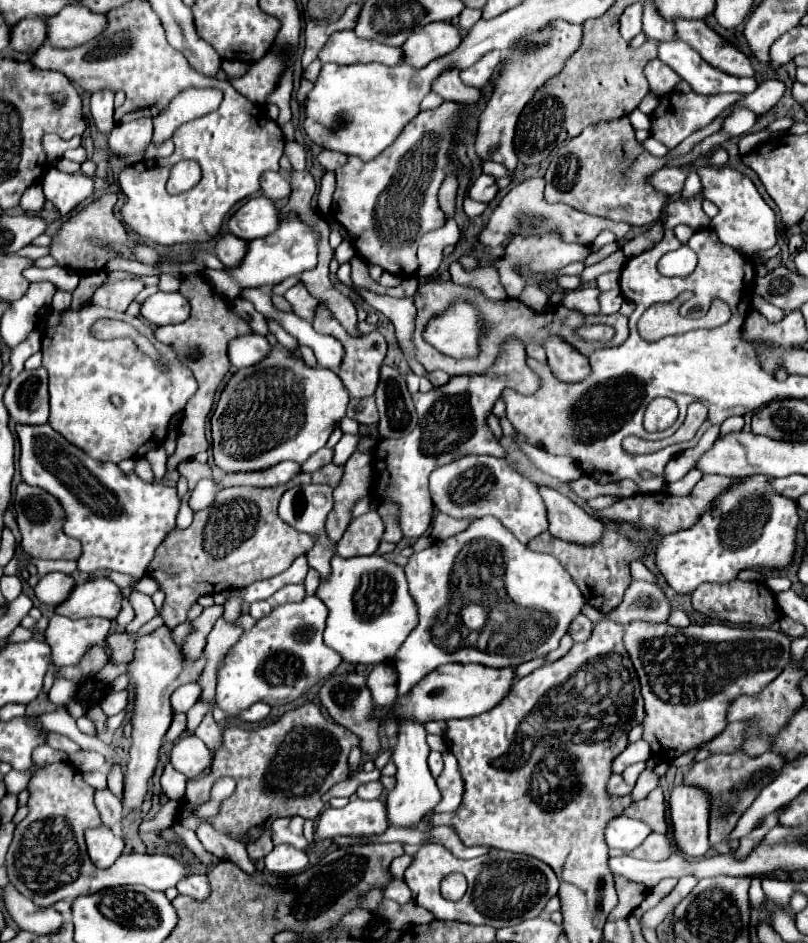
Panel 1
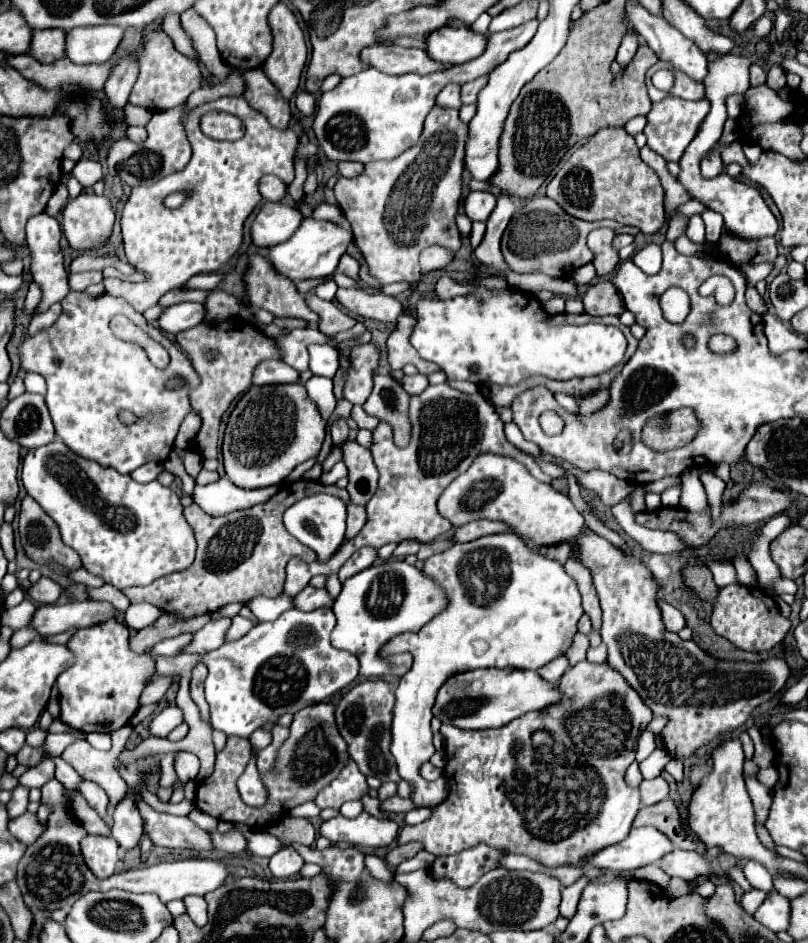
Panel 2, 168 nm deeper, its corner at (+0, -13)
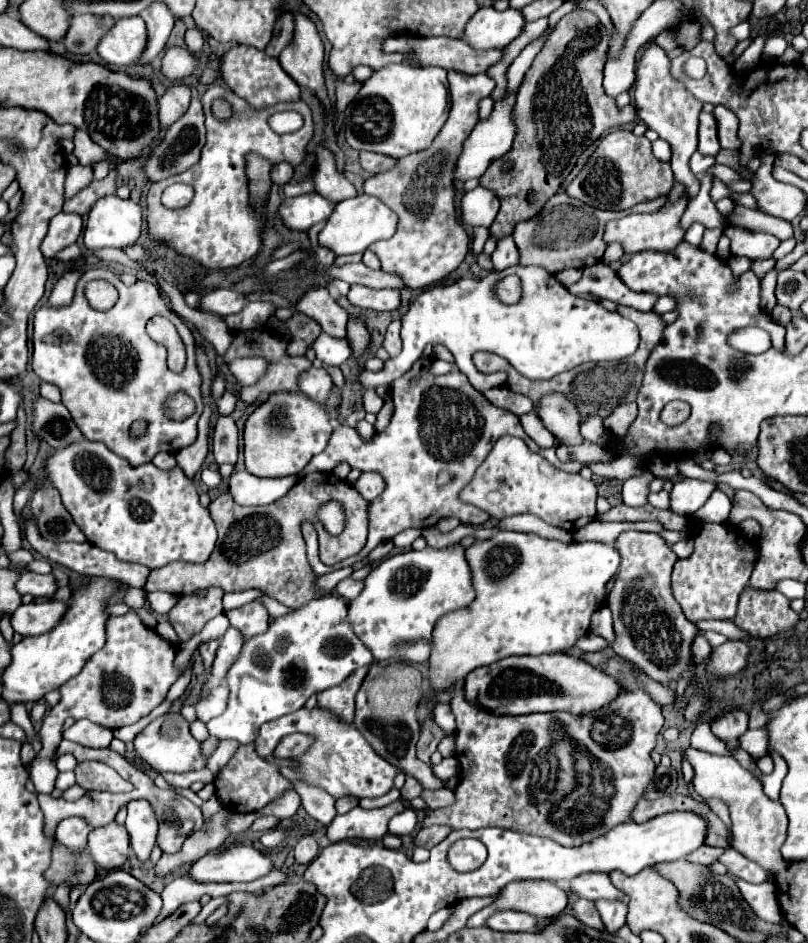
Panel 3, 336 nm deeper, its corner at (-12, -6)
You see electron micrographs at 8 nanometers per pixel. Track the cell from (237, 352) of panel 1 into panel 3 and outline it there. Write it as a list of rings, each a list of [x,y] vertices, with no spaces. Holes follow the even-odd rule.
[[[311,367],[309,371],[305,371],[305,373],[299,377],[297,385],[299,385],[299,391],[301,391],[301,393],[305,391],[305,395],[309,395],[311,399],[315,399],[315,401],[319,401],[319,403],[325,403],[329,391],[331,391],[331,387],[333,387],[333,381],[331,381],[331,377],[327,375],[325,369]]]

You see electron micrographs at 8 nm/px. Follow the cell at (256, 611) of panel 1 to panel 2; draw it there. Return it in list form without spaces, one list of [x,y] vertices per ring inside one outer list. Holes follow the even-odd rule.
[[[235,616],[235,618],[233,618],[233,624],[231,624],[229,630],[225,632],[225,640],[227,640],[227,642],[229,642],[229,640],[239,640],[239,638],[245,636],[251,628],[253,628],[253,622],[251,622],[251,620],[247,620],[247,618],[243,618],[243,616]]]

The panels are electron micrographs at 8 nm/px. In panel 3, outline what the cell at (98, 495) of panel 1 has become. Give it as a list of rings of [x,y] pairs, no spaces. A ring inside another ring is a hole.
[[[83,439],[47,457],[45,475],[61,493],[65,509],[87,541],[125,563],[139,563],[149,569],[173,561],[205,563],[215,549],[215,523],[209,511],[201,507],[197,489],[181,467],[169,471],[161,471],[153,463],[133,467],[103,443]]]

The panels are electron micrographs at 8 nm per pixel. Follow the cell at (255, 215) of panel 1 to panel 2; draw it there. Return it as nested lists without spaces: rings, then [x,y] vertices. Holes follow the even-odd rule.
[[[267,202],[253,226],[251,226],[251,236],[257,246],[275,246],[279,242],[285,242],[297,232],[297,226],[301,226],[303,214],[289,204],[283,202]]]

